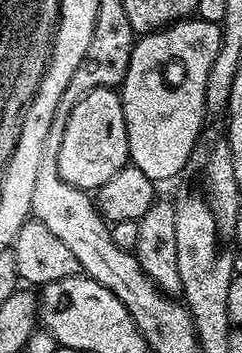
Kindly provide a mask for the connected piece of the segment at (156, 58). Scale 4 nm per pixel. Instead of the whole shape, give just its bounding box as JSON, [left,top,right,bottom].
[118,16,221,183]

